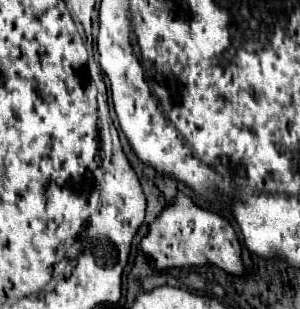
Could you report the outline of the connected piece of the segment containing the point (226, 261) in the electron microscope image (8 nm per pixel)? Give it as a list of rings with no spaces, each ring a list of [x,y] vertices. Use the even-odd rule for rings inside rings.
[[[178,195],[174,199],[174,203],[168,209],[164,209],[164,213],[150,225],[150,231],[142,239],[140,249],[146,255],[148,263],[154,265],[154,269],[158,269],[158,271],[170,269],[170,267],[214,263],[214,265],[222,267],[226,273],[244,275],[244,265],[240,259],[242,249],[240,249],[238,237],[234,235],[232,225],[216,213],[196,207],[184,195]]]

